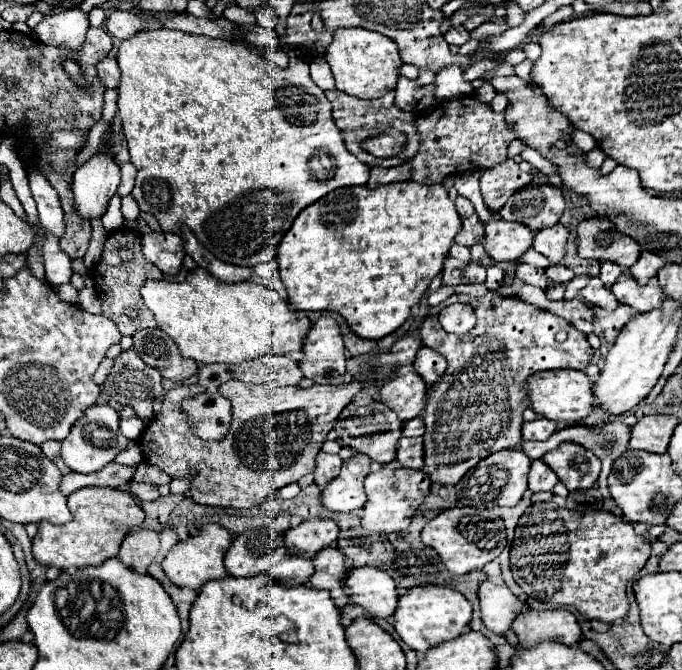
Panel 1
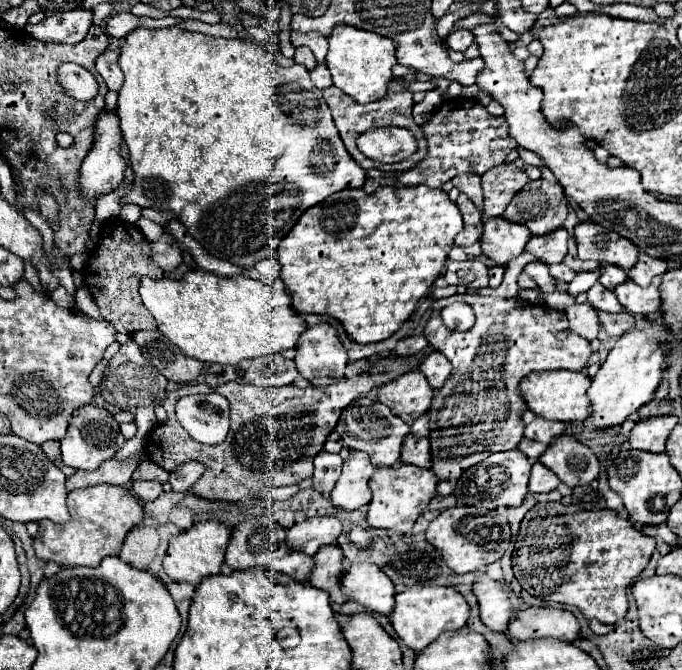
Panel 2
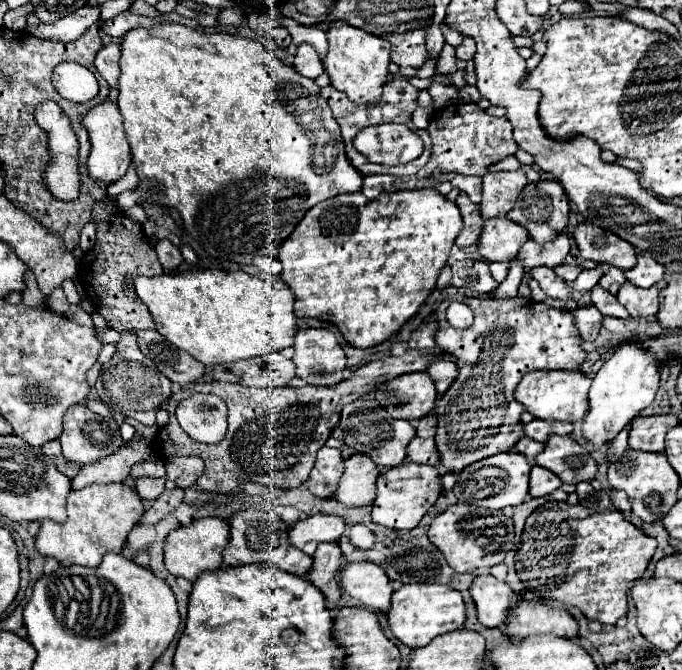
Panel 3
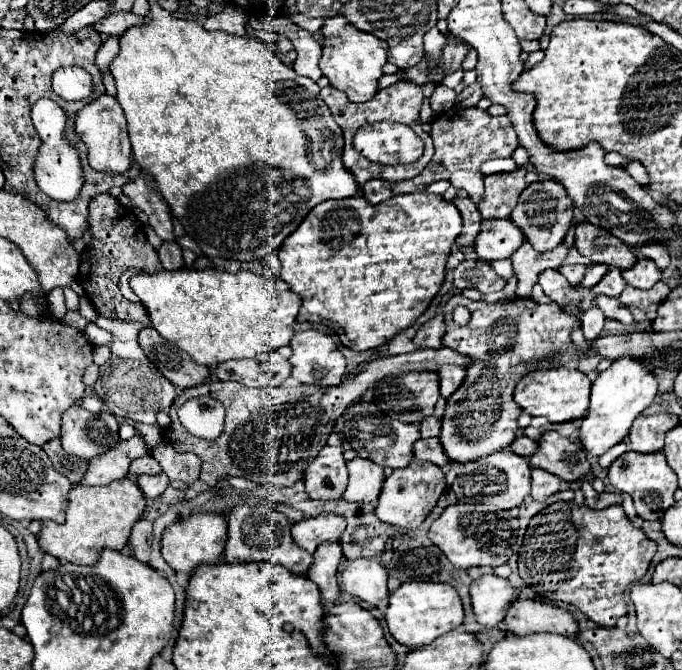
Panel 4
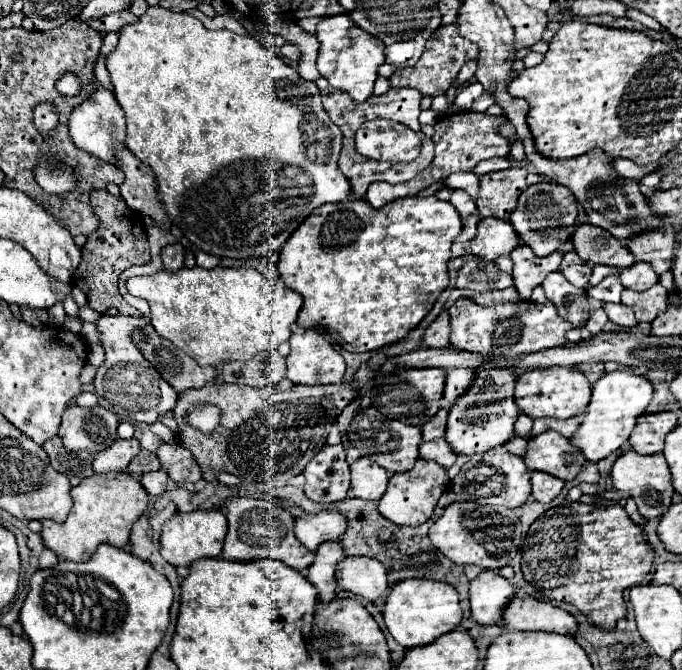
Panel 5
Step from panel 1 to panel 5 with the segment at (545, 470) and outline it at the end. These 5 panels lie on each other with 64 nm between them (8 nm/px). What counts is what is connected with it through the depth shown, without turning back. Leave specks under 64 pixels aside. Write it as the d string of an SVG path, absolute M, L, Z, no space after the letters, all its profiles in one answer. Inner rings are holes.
M532 472L532 496L534 500L548 504L552 502L564 488L564 482L560 478L554 478L546 472Z

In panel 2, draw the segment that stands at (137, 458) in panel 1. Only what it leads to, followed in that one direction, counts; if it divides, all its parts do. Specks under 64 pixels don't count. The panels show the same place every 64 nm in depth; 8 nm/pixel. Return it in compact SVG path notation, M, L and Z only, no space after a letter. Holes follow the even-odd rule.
M128 340L126 344L122 344L120 350L114 354L114 358L108 362L106 376L102 378L98 392L106 404L130 412L134 416L134 422L138 424L136 436L122 446L122 450L116 454L116 458L126 458L126 456L130 458L144 446L146 436L158 424L156 416L154 416L154 408L164 402L166 384L168 384L168 380L162 376L162 372L158 372L154 366L150 366L150 362L142 356L142 352L138 350L138 344L134 340Z

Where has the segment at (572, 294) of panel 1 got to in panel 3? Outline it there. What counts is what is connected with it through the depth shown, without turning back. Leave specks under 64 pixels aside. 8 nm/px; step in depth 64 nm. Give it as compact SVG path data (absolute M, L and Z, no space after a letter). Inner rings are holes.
M600 266L594 268L594 270L582 270L582 274L572 284L572 290L576 290L576 292L590 292L598 284L602 274L604 274L604 270Z

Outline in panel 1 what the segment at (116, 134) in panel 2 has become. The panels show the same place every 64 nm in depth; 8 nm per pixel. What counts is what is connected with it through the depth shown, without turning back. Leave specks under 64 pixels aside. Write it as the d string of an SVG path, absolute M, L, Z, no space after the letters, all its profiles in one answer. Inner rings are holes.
M100 148L88 162L84 162L72 182L76 208L82 218L102 218L110 198L120 184L120 164L110 150Z

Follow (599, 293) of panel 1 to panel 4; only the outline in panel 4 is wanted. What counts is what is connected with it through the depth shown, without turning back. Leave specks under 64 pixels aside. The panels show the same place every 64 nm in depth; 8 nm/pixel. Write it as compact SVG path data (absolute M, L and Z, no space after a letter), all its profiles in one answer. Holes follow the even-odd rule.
M598 296L596 298L598 308L612 320L618 320L622 324L634 324L634 318L630 314L630 310L626 310L626 306L622 306L622 302L618 302L618 298L608 298L608 296Z

